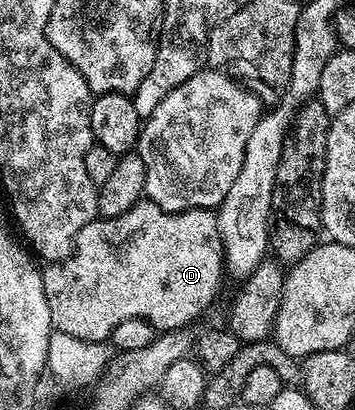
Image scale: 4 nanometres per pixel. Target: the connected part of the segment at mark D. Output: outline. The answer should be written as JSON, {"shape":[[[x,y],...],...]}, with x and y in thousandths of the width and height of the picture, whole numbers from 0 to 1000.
{"shape":[[[403,480],[392,495],[372,500],[361,520],[338,520],[338,529],[293,534],[270,529],[208,580],[208,620],[163,641],[138,644],[118,661],[118,693],[124,695],[124,724],[135,724],[135,763],[141,766],[144,800],[169,812],[192,812],[192,822],[234,827],[251,837],[282,837],[307,829],[315,802],[338,793],[338,783],[361,783],[361,773],[394,773],[417,780],[437,810],[482,807],[499,798],[535,798],[544,778],[558,778],[603,739],[614,707],[631,683],[631,624],[625,617],[625,580],[614,566],[614,529],[600,512],[555,505],[538,515],[465,515],[451,510],[425,485]]]}

